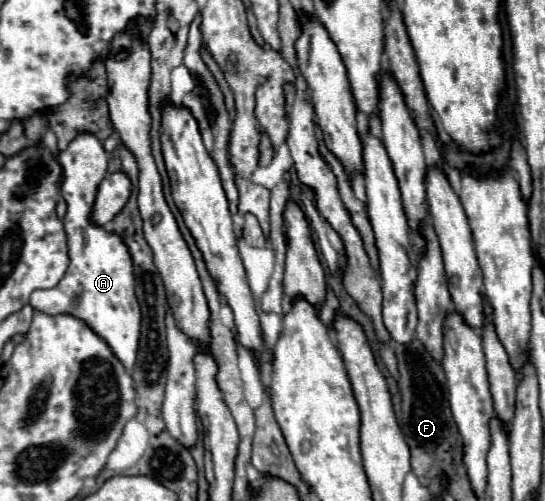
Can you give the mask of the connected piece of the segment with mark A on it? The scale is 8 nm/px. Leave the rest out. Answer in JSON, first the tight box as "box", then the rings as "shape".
{"box":[30,133,140,369],"shape":[[[82,133],[82,137],[76,137],[68,145],[68,149],[58,155],[58,161],[64,167],[64,179],[60,189],[62,197],[68,203],[64,227],[68,233],[70,265],[56,287],[36,289],[30,295],[30,305],[48,315],[70,313],[86,321],[88,327],[94,329],[112,347],[122,365],[126,369],[132,369],[140,337],[140,305],[134,295],[132,257],[124,239],[118,233],[106,231],[90,219],[98,185],[106,175],[108,155],[96,137],[90,137],[90,133]]]}

